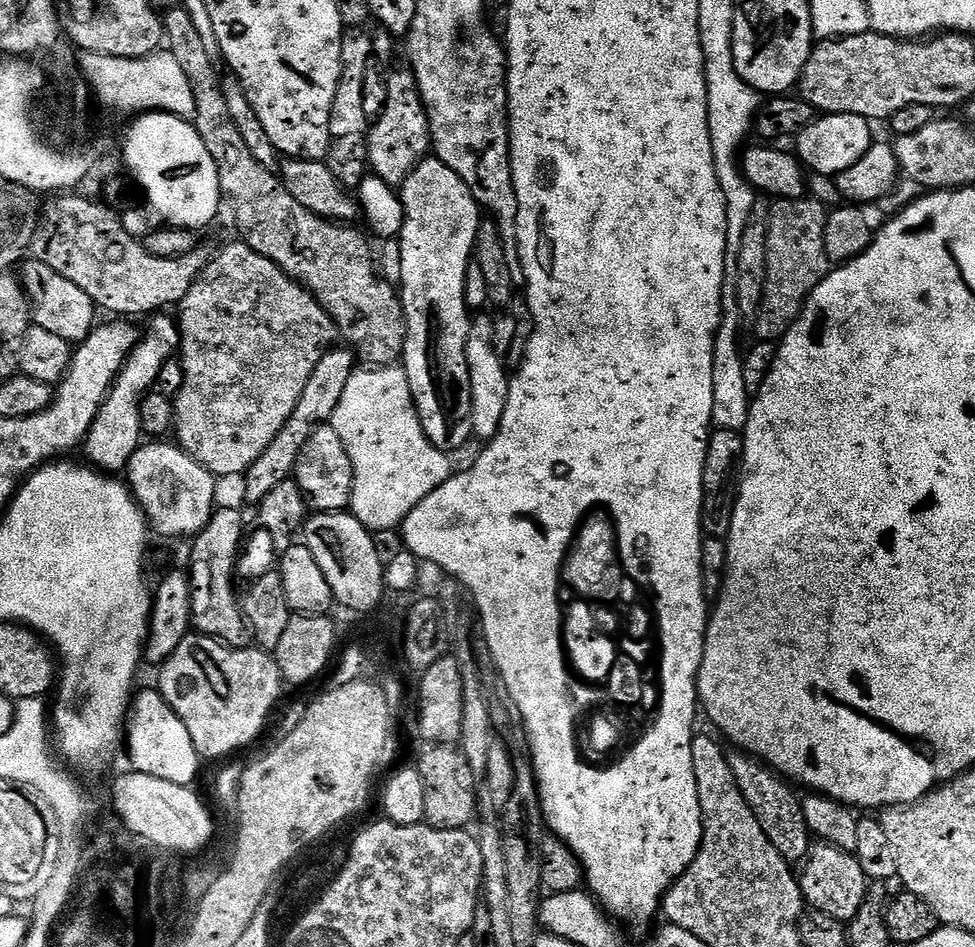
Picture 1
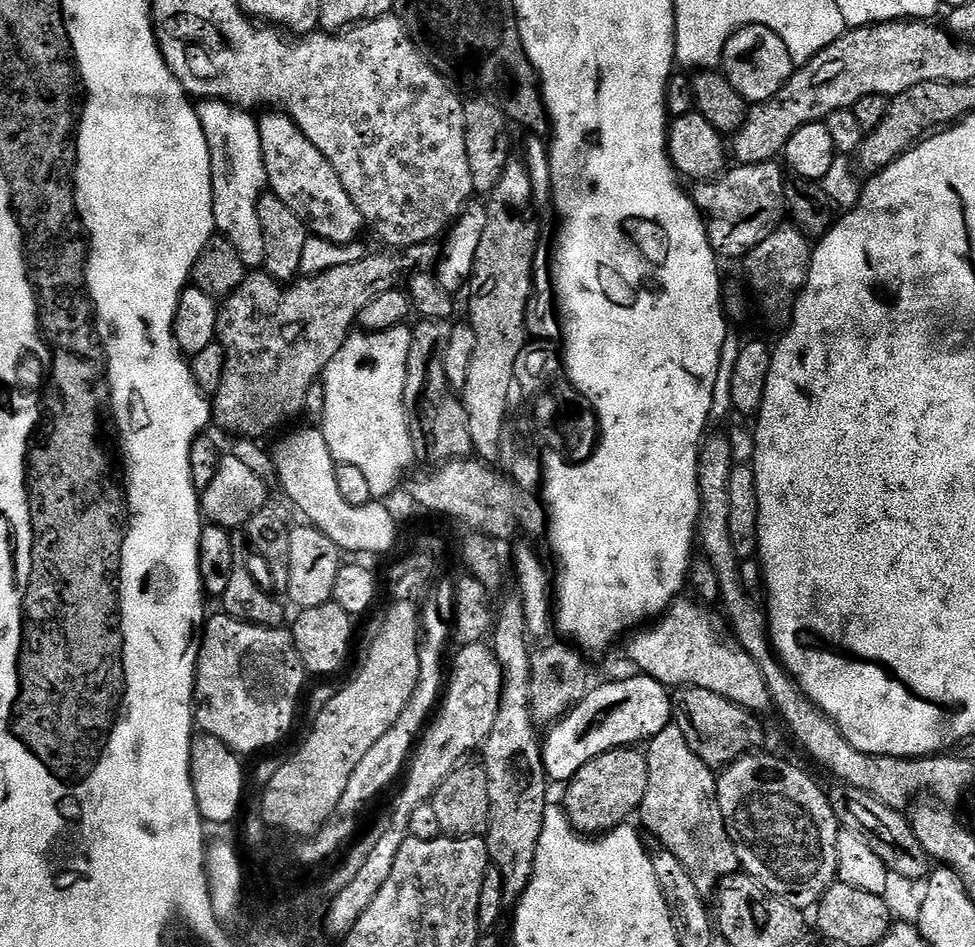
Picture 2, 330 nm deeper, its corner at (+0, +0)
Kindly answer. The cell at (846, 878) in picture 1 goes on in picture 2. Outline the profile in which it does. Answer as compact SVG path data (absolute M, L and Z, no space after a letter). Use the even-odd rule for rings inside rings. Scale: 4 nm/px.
M749 754L738 758L717 775L716 797L724 819L724 829L736 848L740 868L772 896L801 910L815 909L831 884L838 877L838 838L840 820L828 796L799 768L776 756Z

